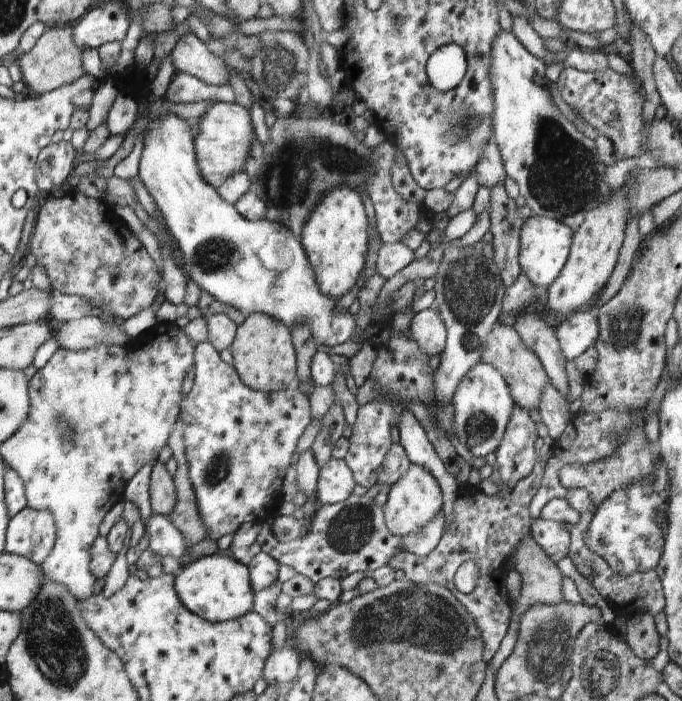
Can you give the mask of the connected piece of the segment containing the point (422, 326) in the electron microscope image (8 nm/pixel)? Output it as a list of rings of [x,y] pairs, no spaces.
[[[435,306],[415,314],[409,331],[426,356],[441,354],[445,349],[446,327]]]

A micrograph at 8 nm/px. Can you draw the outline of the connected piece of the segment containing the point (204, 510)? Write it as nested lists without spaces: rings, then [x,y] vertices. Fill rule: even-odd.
[[[208,342],[194,349],[194,384],[182,400],[179,410],[183,429],[185,455],[189,477],[196,495],[197,512],[207,536],[216,541],[235,533],[244,523],[266,524],[278,515],[282,499],[282,482],[294,454],[297,442],[312,422],[309,397],[292,382],[286,390],[265,393],[248,388],[236,369],[222,360]]]

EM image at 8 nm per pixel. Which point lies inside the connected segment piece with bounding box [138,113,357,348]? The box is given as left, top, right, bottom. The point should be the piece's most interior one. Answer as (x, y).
(260, 266)

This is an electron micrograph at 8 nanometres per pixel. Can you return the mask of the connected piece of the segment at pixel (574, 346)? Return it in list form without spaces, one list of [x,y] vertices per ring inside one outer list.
[[[578,309],[554,327],[556,338],[567,361],[573,361],[597,339],[599,326],[591,312]]]

